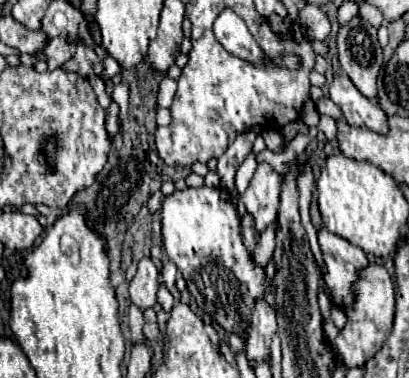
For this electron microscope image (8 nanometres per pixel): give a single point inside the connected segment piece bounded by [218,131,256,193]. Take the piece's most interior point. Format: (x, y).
(227, 164)

